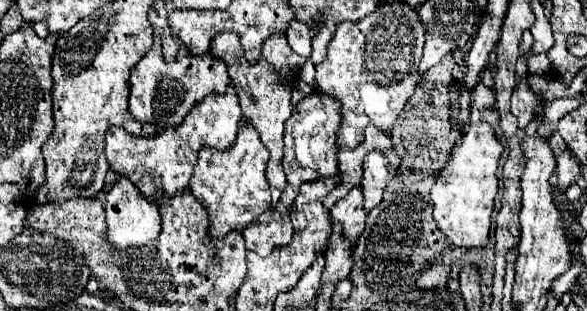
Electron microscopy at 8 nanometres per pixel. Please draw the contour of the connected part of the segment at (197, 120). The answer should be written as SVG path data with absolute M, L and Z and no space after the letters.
M232 86L224 96L208 96L192 112L186 114L184 122L176 130L164 130L152 138L136 138L124 128L112 126L106 132L106 160L110 170L116 176L128 178L146 200L160 206L168 200L168 194L176 196L176 192L188 192L188 182L196 164L196 156L200 148L230 148L238 134L238 122L242 118L242 110L238 104L238 96Z

